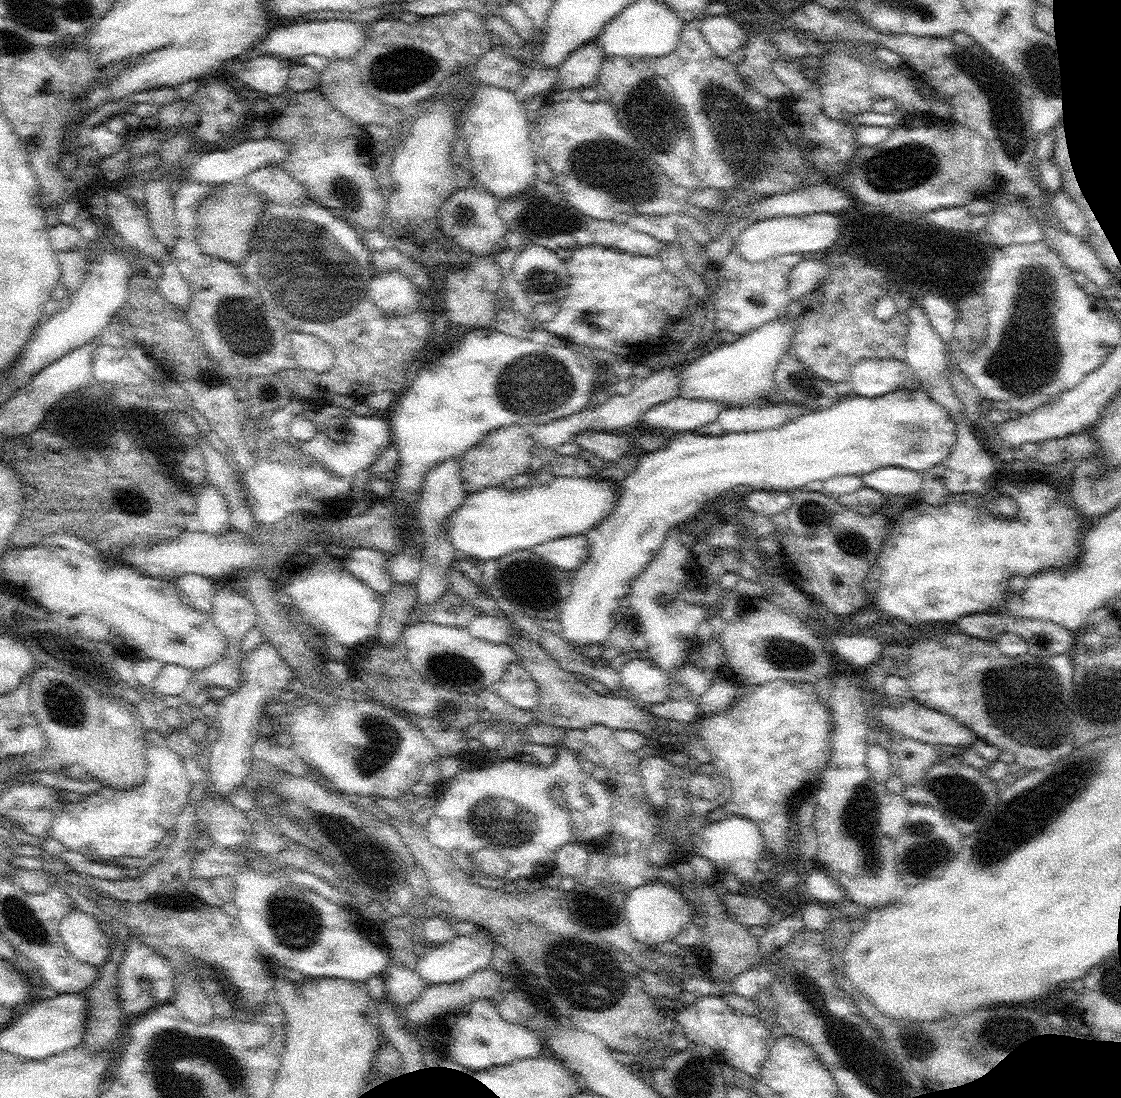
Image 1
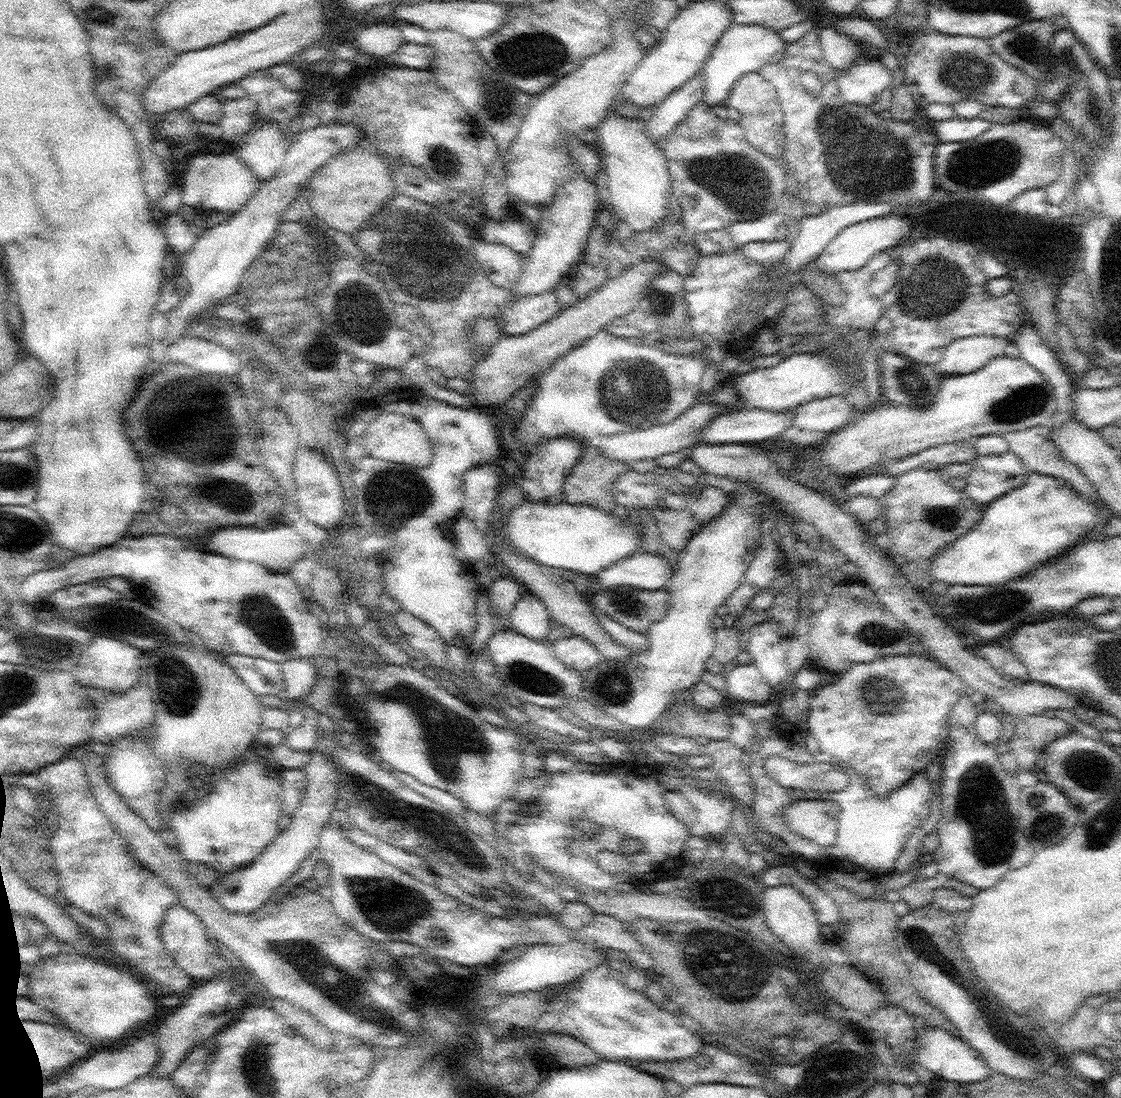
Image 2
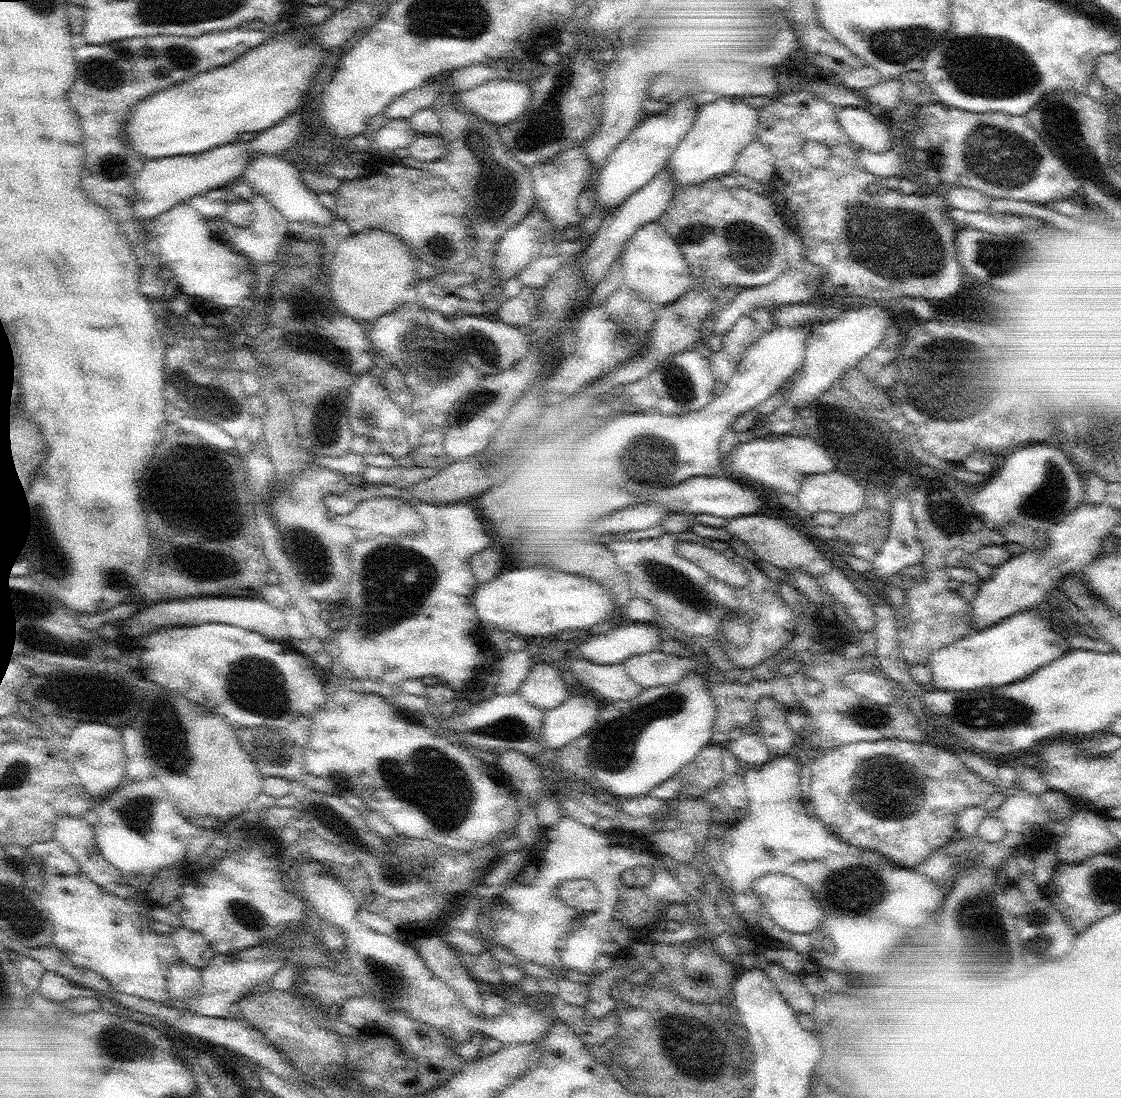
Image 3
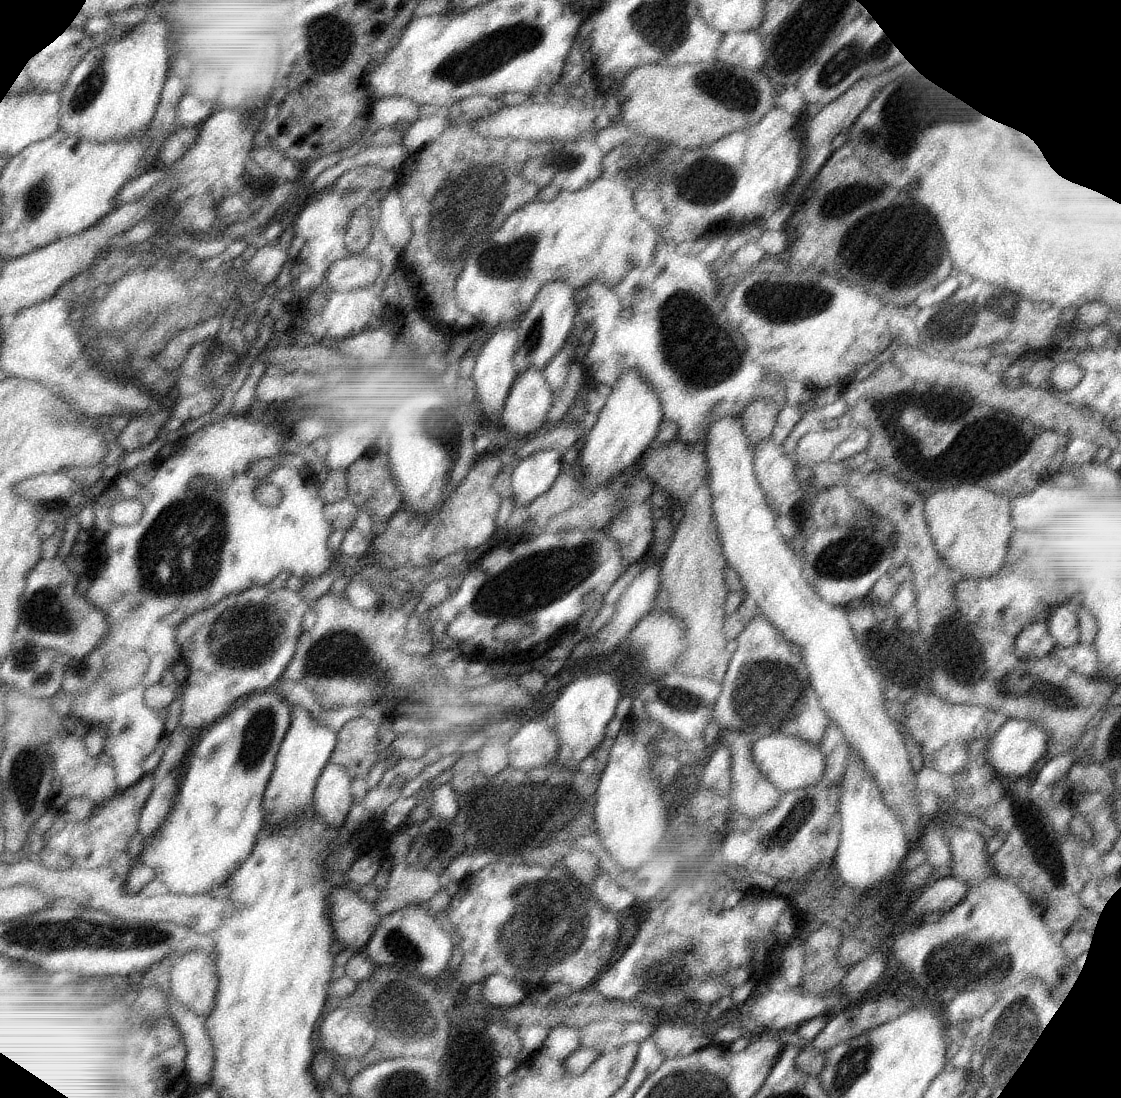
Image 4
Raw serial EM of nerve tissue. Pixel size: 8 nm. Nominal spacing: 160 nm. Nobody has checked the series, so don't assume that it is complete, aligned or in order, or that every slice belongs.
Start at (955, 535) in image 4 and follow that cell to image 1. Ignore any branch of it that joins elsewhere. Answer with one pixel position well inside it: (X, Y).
(227, 220)

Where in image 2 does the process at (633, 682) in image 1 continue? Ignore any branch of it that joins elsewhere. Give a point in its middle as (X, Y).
(744, 683)

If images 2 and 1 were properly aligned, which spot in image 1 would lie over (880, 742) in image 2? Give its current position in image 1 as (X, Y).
(773, 758)

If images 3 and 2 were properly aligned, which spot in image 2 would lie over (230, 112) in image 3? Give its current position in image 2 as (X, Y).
(223, 15)

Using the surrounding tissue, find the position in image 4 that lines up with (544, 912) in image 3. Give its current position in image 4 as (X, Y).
(350, 283)

